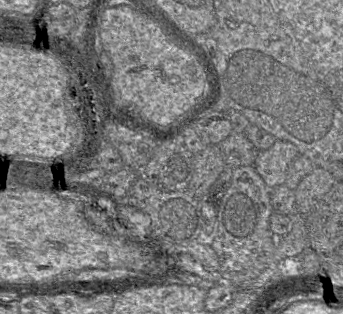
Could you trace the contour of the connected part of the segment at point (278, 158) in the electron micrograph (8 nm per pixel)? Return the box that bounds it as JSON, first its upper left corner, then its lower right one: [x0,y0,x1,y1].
[254,139,299,188]

